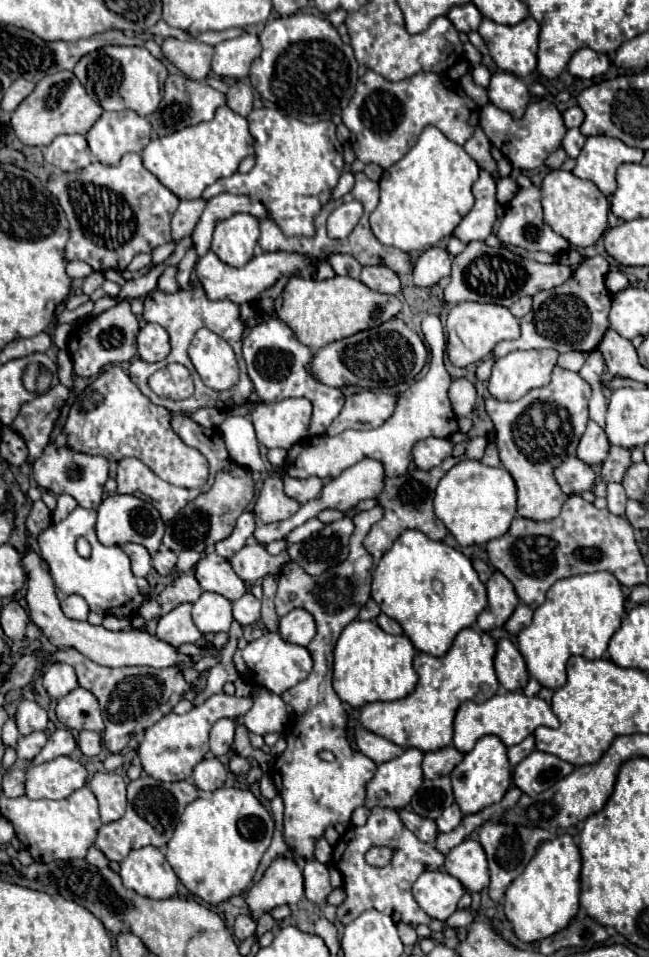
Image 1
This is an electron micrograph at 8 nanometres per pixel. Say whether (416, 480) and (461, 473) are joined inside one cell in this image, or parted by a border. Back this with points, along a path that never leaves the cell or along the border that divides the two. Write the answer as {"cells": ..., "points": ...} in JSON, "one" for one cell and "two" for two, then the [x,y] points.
{"cells":"two","points":[[448,533],[445,524],[434,512],[435,489],[439,481],[445,476],[445,473],[452,469],[459,461],[462,461],[462,459]]}

